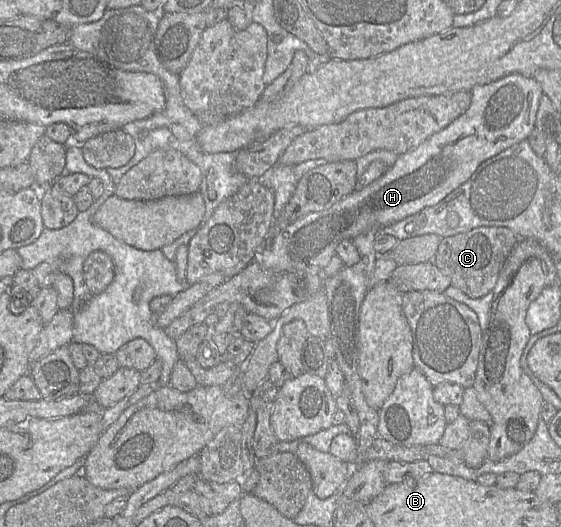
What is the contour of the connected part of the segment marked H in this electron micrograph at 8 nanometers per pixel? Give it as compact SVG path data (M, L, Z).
M511 73L489 84L476 85L470 92L471 103L465 113L415 149L399 155L395 164L388 168L378 180L363 189L354 190L329 209L309 213L296 220L276 235L266 248L262 243L258 250L258 256L254 260L274 272L322 273L322 269L336 254L336 247L341 241L353 240L369 229L391 225L426 207L436 205L468 181L482 162L508 147L528 139L535 127L540 96L543 94L542 88L535 78Z

